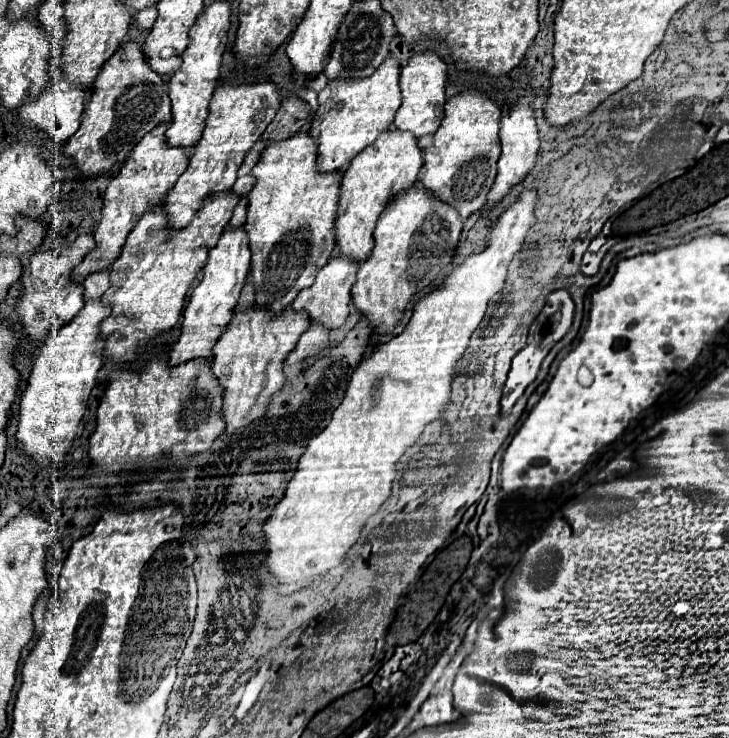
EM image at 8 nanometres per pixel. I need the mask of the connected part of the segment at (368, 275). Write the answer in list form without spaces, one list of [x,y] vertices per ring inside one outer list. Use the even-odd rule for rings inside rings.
[[[417,181],[409,191],[397,195],[375,227],[375,247],[357,271],[353,285],[353,303],[363,317],[377,329],[377,333],[391,333],[401,321],[409,301],[435,281],[435,277],[453,261],[463,219],[443,201],[433,199],[429,191]]]

